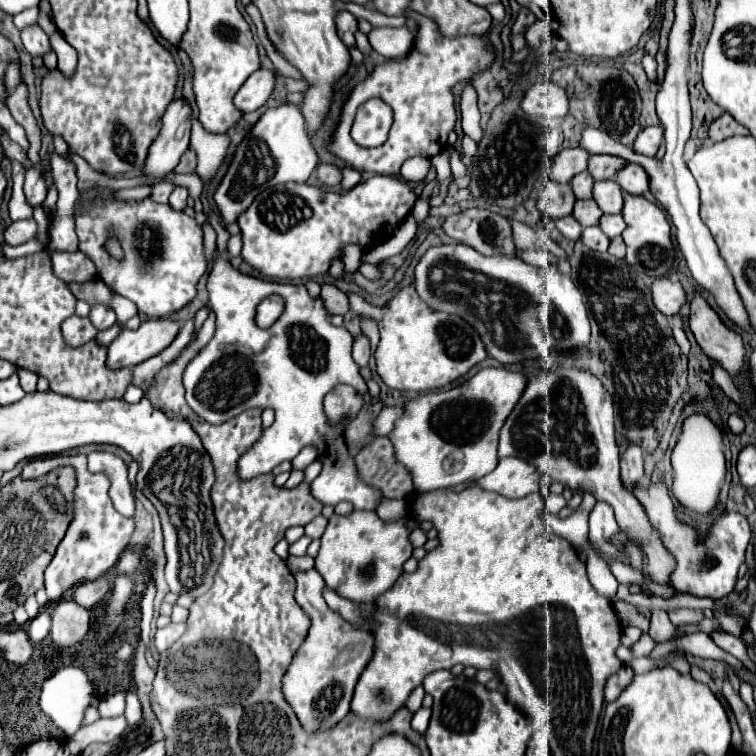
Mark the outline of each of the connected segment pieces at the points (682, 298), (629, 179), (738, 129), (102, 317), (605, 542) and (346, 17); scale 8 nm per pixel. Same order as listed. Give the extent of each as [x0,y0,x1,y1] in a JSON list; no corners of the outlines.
[[651,278,689,316],[615,164,649,196],[709,112,749,142],[89,304,117,330],[589,502,619,556],[335,10,357,46]]

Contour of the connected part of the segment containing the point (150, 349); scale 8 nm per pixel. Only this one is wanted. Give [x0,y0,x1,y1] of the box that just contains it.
[107,318,181,368]

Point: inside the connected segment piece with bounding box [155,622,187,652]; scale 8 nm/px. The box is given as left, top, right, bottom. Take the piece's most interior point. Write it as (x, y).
(166, 636)

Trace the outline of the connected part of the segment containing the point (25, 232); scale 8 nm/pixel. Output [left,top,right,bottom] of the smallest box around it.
[5,220,37,246]

